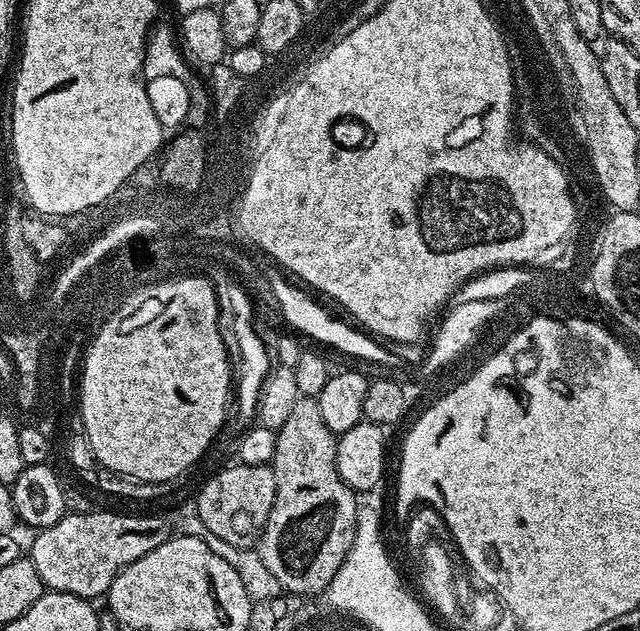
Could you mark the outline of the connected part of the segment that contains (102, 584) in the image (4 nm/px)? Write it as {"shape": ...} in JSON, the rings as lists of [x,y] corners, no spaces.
{"shape":[[[73,512],[64,514],[53,526],[36,531],[31,544],[29,559],[37,566],[44,589],[52,592],[68,592],[84,598],[110,593],[112,582],[124,568],[169,539],[167,524],[159,516]]]}

